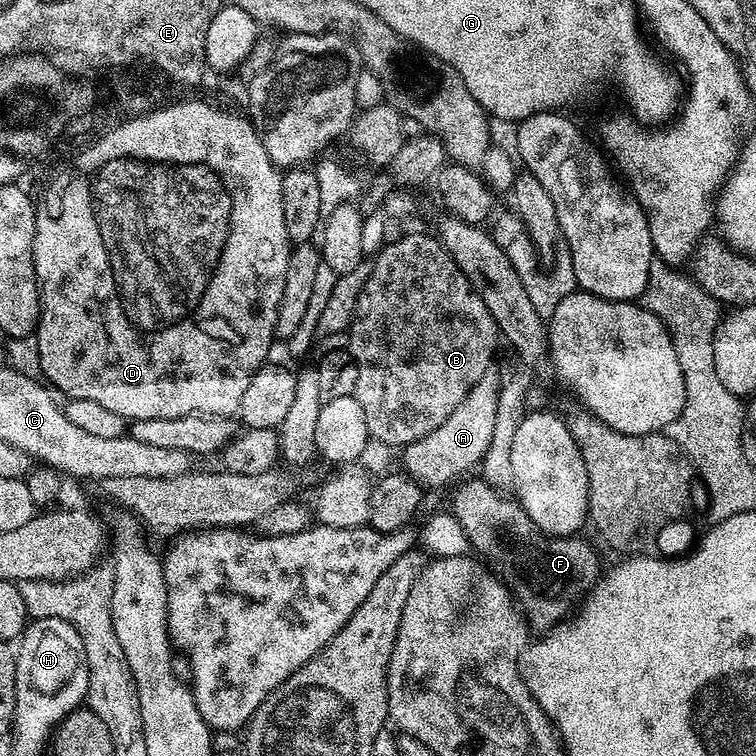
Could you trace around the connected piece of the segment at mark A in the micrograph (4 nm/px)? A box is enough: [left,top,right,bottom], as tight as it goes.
[403,367,502,489]

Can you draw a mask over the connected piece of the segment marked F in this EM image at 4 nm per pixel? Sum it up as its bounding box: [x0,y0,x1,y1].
[450,478,600,628]

